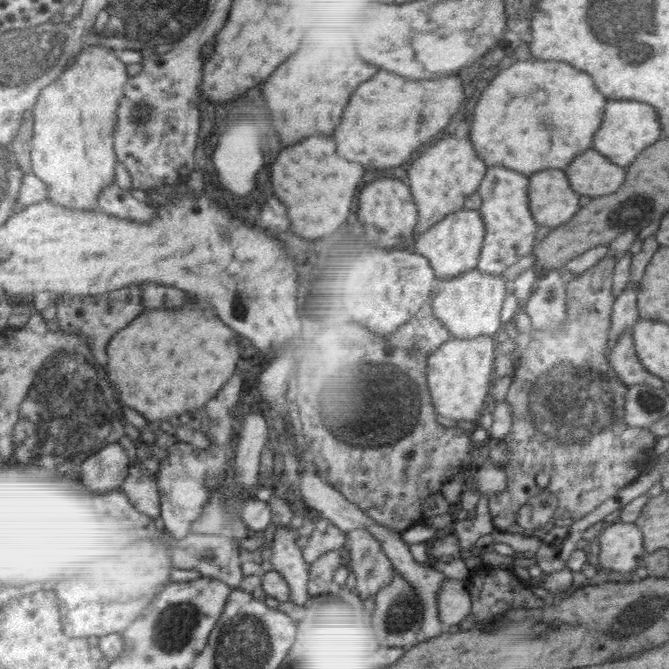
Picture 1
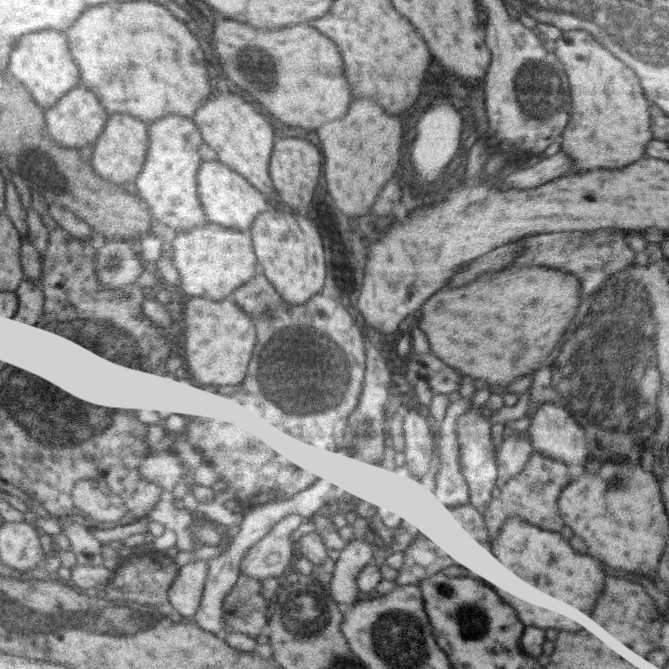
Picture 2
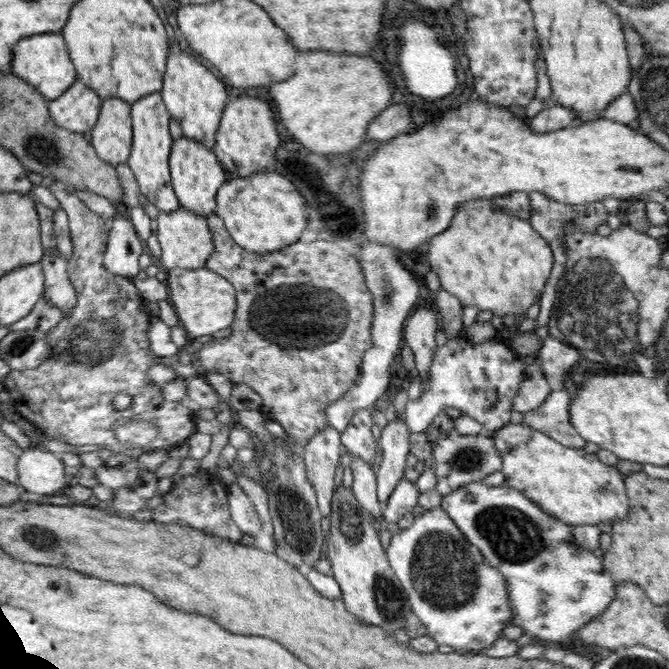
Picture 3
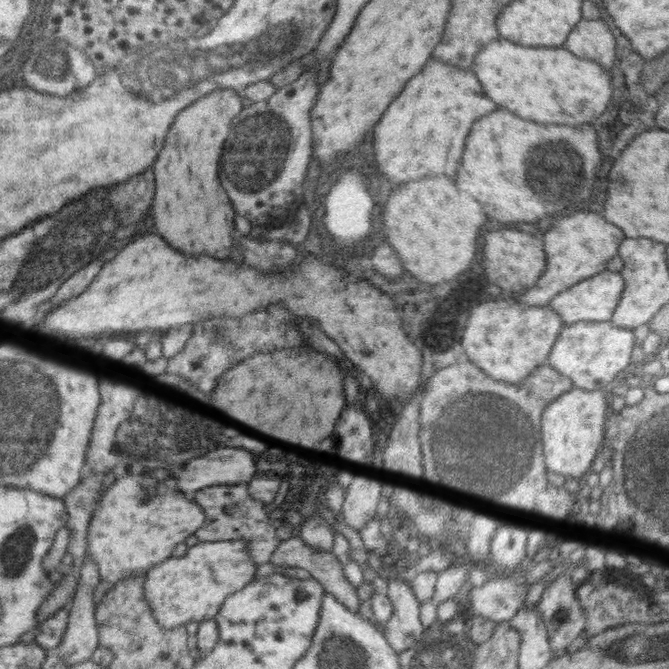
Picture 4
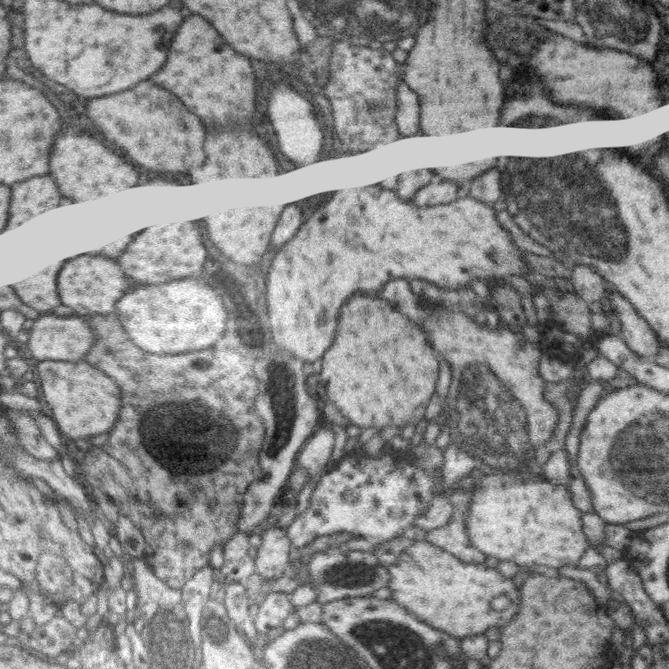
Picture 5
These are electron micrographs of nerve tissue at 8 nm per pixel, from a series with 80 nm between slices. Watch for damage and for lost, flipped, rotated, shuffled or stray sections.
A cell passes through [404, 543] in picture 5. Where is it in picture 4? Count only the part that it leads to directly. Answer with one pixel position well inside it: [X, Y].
[183, 588]

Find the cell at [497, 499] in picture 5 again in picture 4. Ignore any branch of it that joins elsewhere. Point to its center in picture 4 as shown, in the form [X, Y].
[138, 526]

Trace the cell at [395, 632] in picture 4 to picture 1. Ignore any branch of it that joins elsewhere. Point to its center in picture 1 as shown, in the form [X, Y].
[286, 558]

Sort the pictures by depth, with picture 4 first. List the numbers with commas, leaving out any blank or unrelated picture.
4, 2, 1, 3, 5

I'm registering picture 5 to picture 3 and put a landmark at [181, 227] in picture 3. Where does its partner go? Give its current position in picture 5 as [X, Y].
[62, 326]

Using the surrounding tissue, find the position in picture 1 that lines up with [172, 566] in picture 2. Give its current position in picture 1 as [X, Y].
[469, 577]

